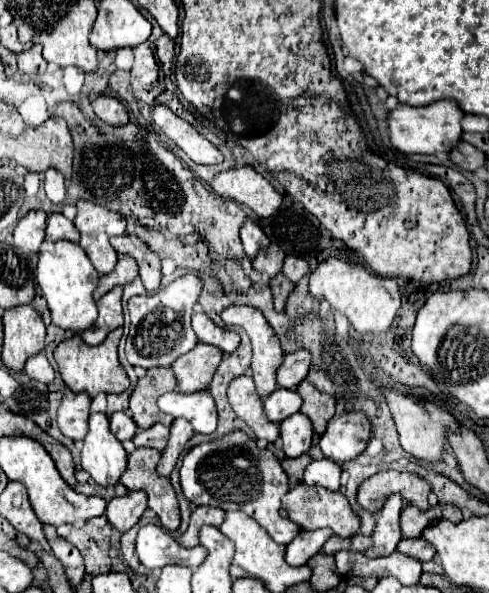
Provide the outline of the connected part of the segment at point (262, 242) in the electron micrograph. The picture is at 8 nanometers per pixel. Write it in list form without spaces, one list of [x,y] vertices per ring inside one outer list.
[[[247,219],[241,227],[241,241],[249,259],[253,259],[259,249],[265,249],[271,243],[269,237],[263,233],[263,229],[251,219]]]

